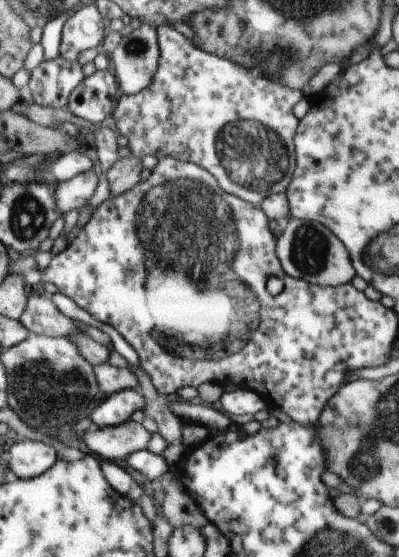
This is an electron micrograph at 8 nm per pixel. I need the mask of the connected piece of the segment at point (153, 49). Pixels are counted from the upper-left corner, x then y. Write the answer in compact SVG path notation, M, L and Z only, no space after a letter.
M134 24L133 30L121 39L117 50L111 54L114 74L124 94L135 94L149 86L159 58L156 29L148 24Z

